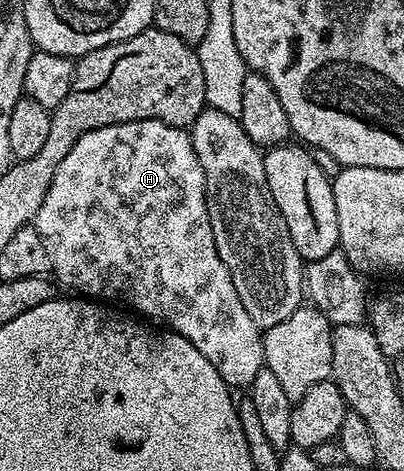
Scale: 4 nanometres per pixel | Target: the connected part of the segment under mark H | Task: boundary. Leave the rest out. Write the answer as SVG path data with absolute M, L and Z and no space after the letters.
M135 120L125 124L102 126L98 130L90 130L82 134L82 138L78 138L78 142L70 146L70 154L62 158L62 163L54 174L54 182L50 182L50 190L46 190L46 198L38 210L34 227L46 242L46 254L50 254L52 263L51 275L61 285L64 283L66 287L73 288L76 291L73 293L84 298L95 298L100 302L115 302L117 305L129 304L133 308L131 309L133 313L141 312L136 314L141 317L149 316L149 318L144 317L149 321L161 320L164 323L161 325L167 326L194 346L198 346L198 350L206 354L210 366L218 370L218 374L227 382L229 388L244 390L254 382L254 374L258 374L258 370L264 368L264 337L254 318L246 314L246 306L242 306L242 298L238 298L238 290L234 290L234 278L230 278L230 270L226 270L226 262L222 262L218 254L218 246L214 246L214 230L210 226L210 214L206 202L207 193L206 178L202 174L198 154L194 152L191 135L185 129L175 128L157 120Z

